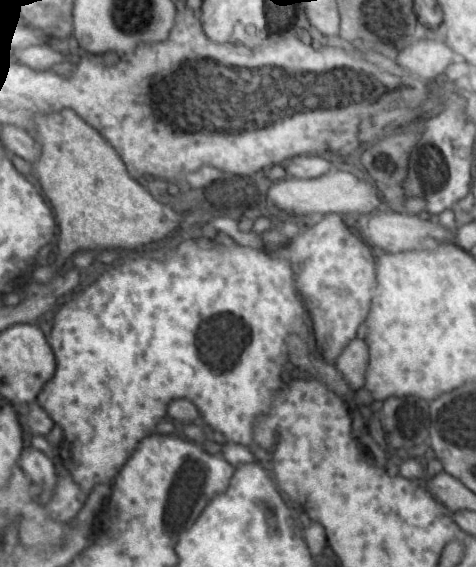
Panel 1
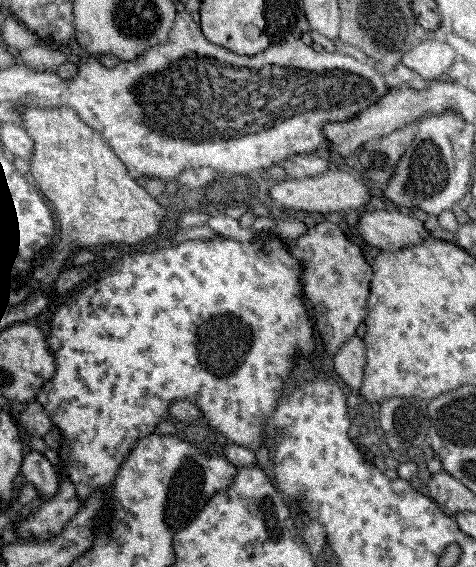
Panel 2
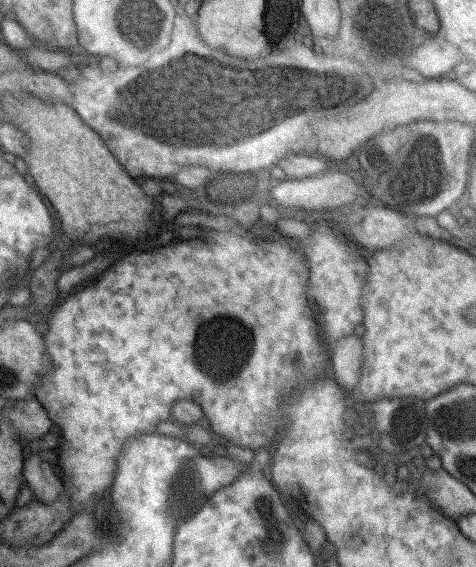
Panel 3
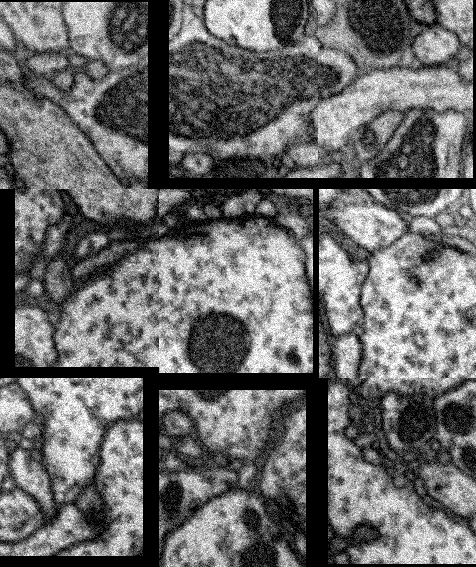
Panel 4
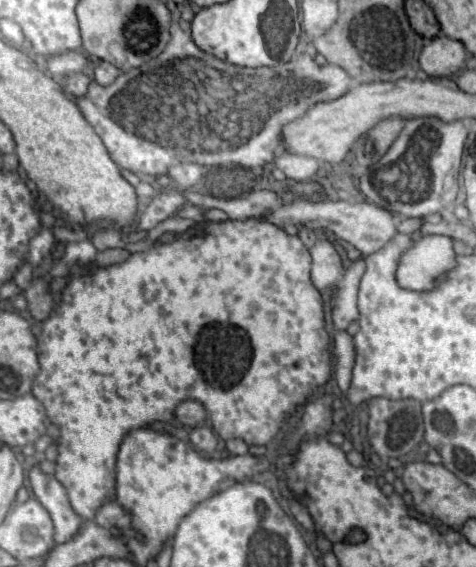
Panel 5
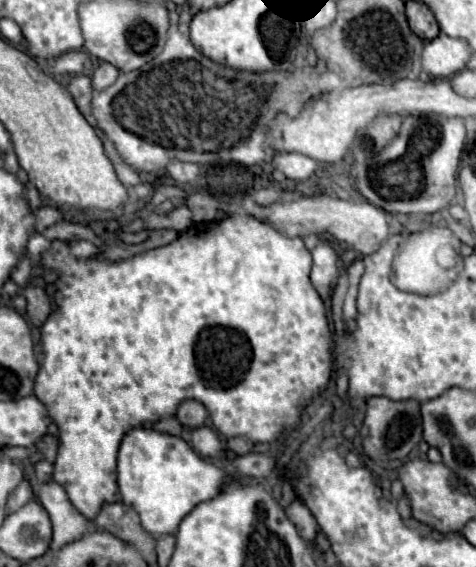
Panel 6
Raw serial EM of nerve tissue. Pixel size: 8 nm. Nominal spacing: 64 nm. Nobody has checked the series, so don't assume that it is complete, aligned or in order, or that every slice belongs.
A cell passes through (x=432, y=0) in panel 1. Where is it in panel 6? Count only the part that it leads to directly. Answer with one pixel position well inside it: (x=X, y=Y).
(x=421, y=20)

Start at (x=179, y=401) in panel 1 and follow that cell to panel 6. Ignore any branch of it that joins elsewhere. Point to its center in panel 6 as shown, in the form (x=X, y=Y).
(x=193, y=415)

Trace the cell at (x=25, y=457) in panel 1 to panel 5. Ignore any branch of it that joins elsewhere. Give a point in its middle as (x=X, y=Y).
(x=50, y=494)

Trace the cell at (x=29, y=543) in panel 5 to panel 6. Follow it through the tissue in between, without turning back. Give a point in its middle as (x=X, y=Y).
(x=26, y=536)

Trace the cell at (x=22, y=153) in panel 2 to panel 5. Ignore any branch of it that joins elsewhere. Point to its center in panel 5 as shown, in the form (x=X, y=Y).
(x=0, y=136)

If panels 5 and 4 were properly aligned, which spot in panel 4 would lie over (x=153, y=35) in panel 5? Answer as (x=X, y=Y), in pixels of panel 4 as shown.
(x=142, y=36)

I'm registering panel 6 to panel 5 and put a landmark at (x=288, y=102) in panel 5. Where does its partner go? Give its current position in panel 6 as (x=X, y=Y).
(x=288, y=102)

